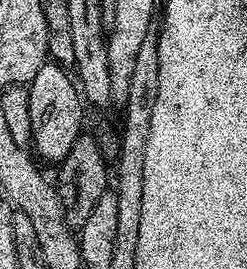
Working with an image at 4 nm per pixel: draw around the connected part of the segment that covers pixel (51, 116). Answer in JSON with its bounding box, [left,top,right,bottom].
[27,63,85,162]

